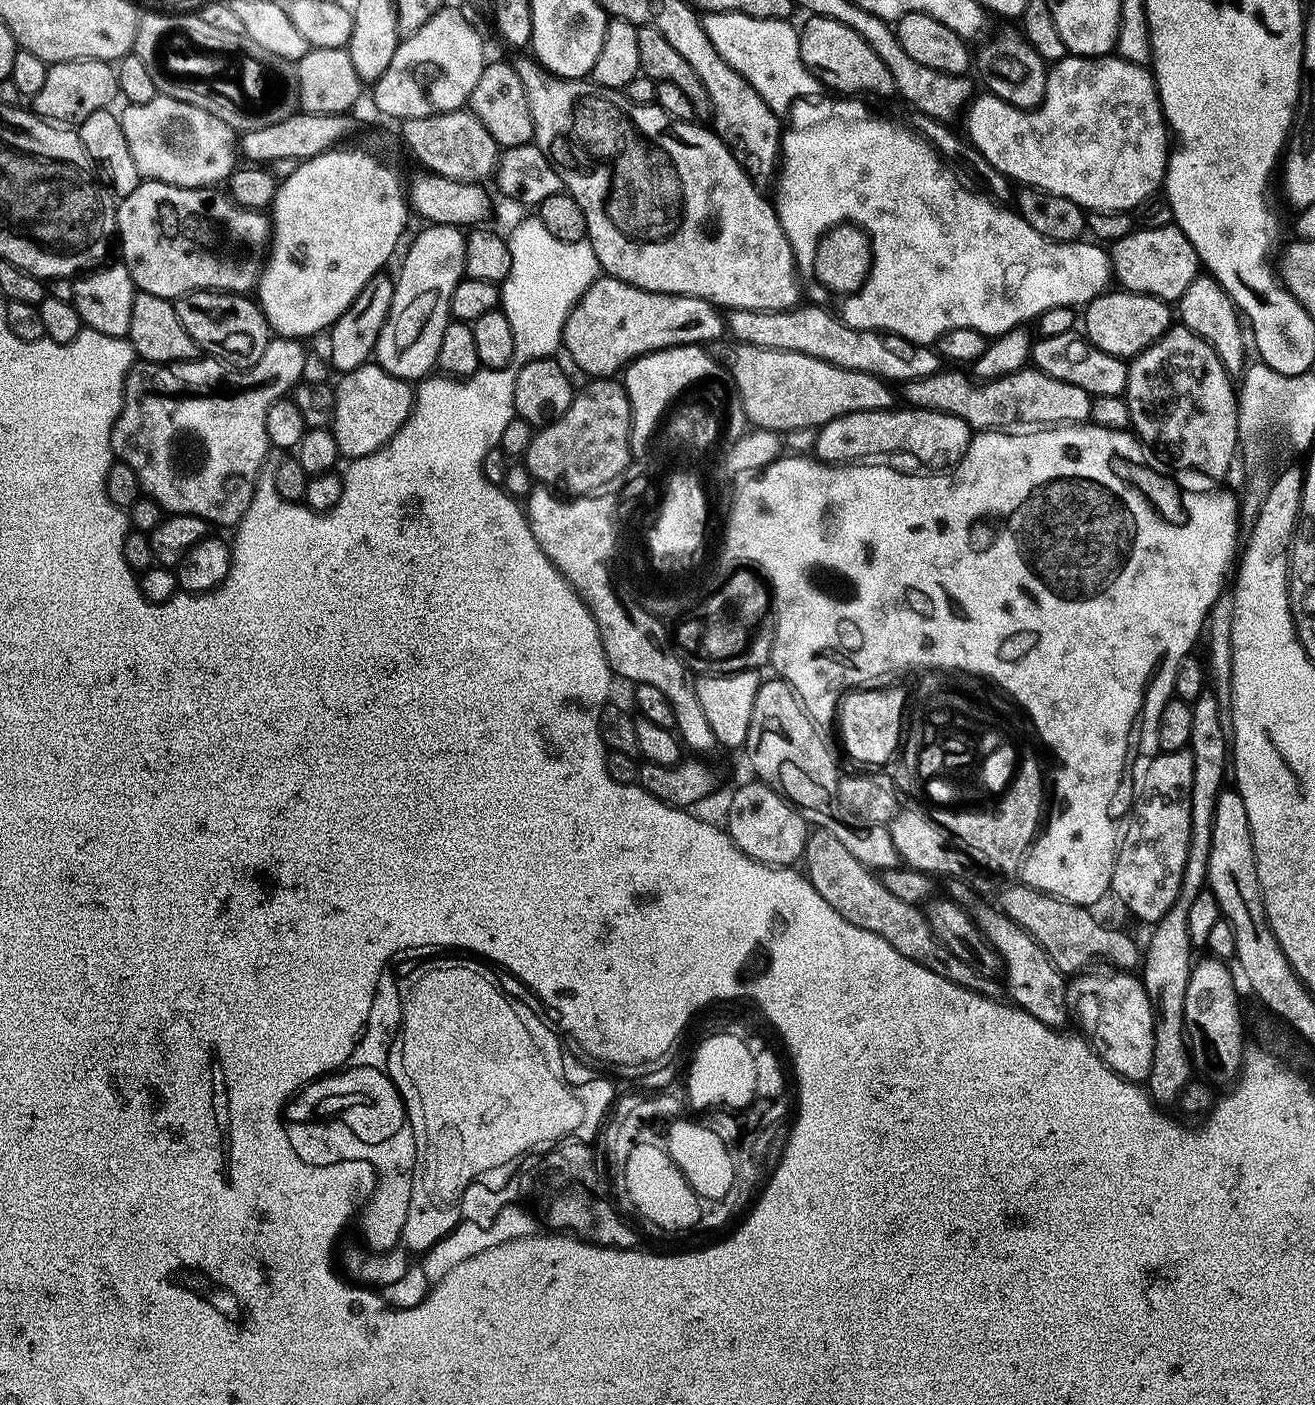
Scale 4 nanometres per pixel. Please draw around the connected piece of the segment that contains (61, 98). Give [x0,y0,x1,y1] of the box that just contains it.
[34,60,120,126]

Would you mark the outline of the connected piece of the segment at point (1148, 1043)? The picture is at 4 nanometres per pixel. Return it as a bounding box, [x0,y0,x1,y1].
[1068,966,1156,1085]

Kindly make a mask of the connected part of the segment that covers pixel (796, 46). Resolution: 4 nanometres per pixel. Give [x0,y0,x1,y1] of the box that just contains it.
[703,12,822,114]

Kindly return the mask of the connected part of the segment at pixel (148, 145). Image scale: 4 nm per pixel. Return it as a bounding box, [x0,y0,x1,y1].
[120,95,237,188]

